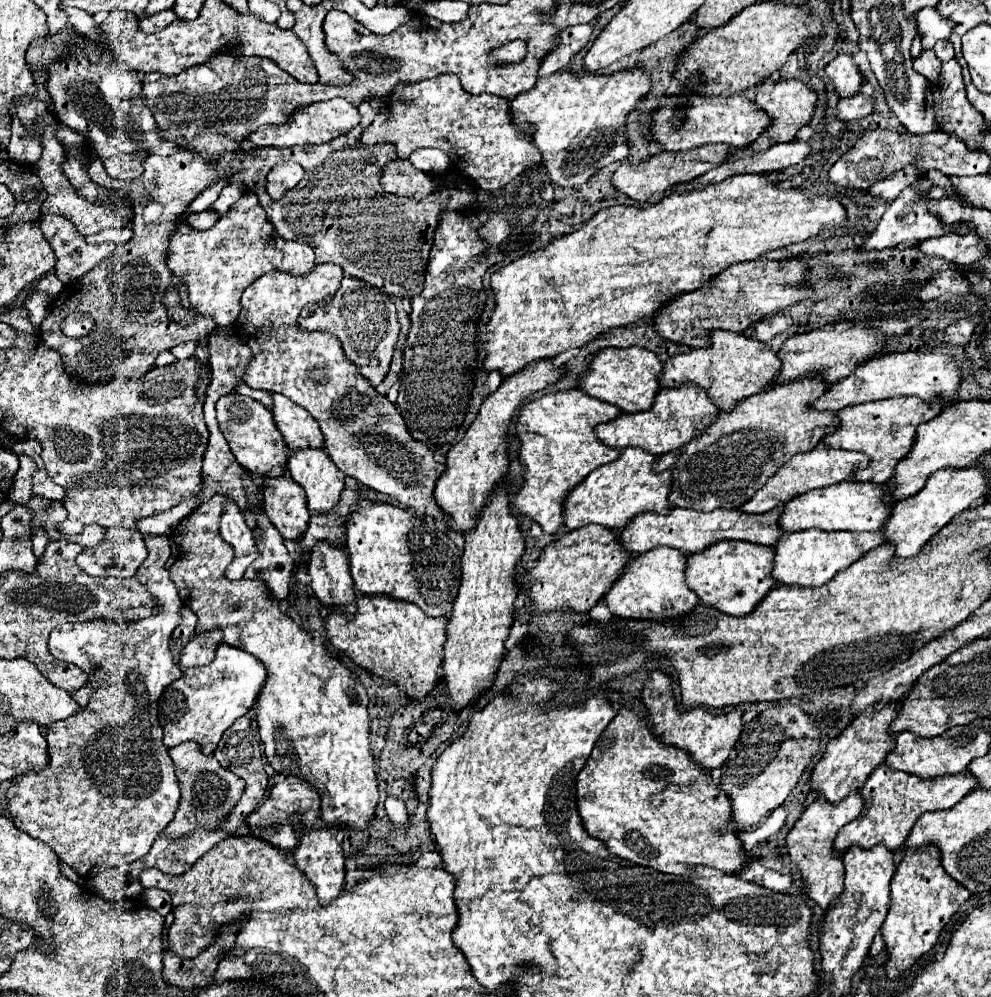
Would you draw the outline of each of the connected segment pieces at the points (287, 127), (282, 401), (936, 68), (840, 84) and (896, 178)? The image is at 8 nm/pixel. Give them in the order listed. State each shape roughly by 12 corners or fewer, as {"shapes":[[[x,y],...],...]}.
{"shapes":[[[345,98],[297,108],[289,124],[245,136],[253,146],[325,144],[359,124]],[[281,394],[273,420],[289,448],[321,448],[313,416]],[[923,50],[913,68],[929,82],[941,72],[941,60],[933,50]],[[843,54],[825,66],[835,92],[853,96],[863,82],[851,56]],[[915,164],[889,174],[867,190],[871,198],[891,202],[921,172]]]}

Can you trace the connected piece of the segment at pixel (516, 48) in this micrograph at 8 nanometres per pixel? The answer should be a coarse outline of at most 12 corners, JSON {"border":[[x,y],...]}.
{"border":[[513,40],[493,48],[489,60],[515,64],[527,56],[527,44]]}

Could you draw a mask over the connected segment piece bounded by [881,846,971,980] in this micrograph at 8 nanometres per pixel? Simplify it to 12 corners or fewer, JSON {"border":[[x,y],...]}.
{"border":[[939,850],[907,852],[881,926],[887,978],[927,950],[969,896]]}

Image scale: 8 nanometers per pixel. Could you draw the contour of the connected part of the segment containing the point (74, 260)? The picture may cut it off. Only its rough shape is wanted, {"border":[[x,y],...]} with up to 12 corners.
{"border":[[61,216],[39,226],[57,254],[63,284],[81,278],[115,250],[113,242],[85,244]]}

